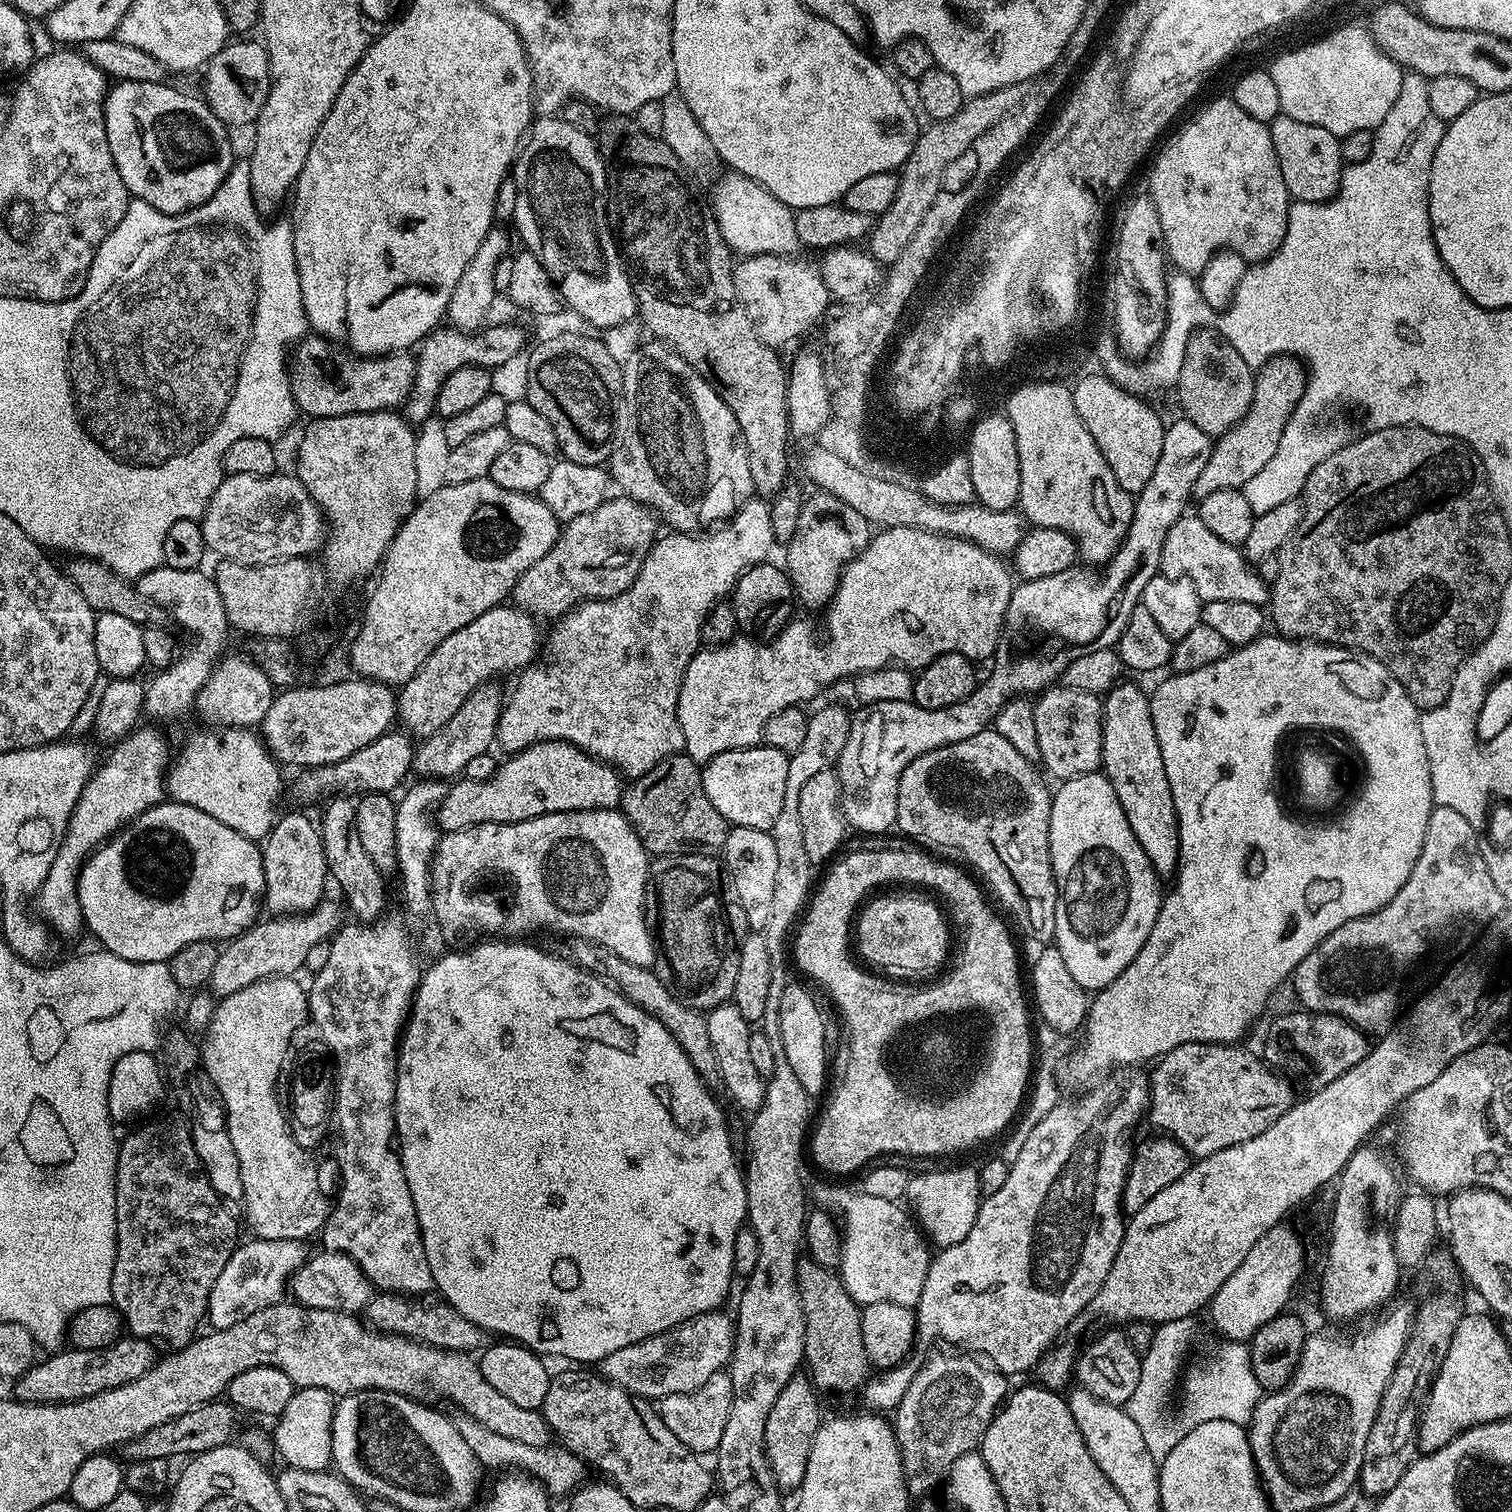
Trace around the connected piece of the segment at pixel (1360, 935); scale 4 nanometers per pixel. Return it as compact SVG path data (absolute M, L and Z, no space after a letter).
M1433 807L1422 854L1410 870L1406 886L1377 912L1338 926L1302 958L1290 977L1290 985L1304 1003L1301 1005L1310 1012L1341 1016L1365 1034L1380 1034L1397 1019L1396 1011L1405 1007L1408 988L1427 976L1435 977L1440 963L1451 965L1459 952L1467 953L1468 943L1506 907L1490 870L1486 870L1482 840L1476 836L1478 829L1458 810Z

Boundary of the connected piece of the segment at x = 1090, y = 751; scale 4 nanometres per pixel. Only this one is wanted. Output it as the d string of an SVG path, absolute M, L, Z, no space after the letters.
M1063 686L1045 688L1034 704L1034 730L1038 732L1043 771L1049 777L1057 776L1060 782L1097 771L1101 767L1103 725L1104 706L1097 693Z

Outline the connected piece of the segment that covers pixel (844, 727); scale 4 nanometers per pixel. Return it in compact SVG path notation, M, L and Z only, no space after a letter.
M828 704L825 708L818 709L816 713L813 711L808 717L806 739L802 741L802 746L798 746L798 750L791 753L788 758L786 798L782 798L782 810L774 821L771 831L778 857L774 877L774 899L770 905L770 915L766 917L766 926L762 930L766 950L770 950L770 962L773 966L780 966L783 962L784 939L787 936L789 939L794 925L801 919L814 888L814 880L812 884L814 865L810 862L810 856L806 854L806 846L802 842L802 818L798 818L798 794L802 794L802 786L806 786L808 779L813 774L818 774L818 770L826 770L835 765L836 759L842 752L842 746L846 746L846 738L851 725L850 712L839 708L836 704Z

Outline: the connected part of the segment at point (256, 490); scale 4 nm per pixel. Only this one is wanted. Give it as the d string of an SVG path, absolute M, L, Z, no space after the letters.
M228 474L220 481L218 490L208 503L208 509L199 521L204 535L204 546L209 553L217 552L217 557L233 560L239 564L271 564L273 560L289 560L295 556L311 557L312 551L323 545L326 535L324 513L310 498L310 494L295 475L255 476L254 474Z

